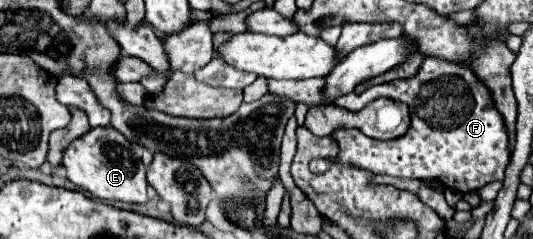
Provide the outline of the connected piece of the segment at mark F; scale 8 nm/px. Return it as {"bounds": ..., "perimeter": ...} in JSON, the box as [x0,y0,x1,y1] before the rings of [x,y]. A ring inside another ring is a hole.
{"bounds":[268,58,508,194],"perimeter":[[[424,58],[420,72],[414,78],[394,80],[388,84],[366,88],[360,94],[350,92],[338,98],[324,98],[324,88],[324,78],[268,80],[268,94],[282,96],[296,104],[306,104],[308,108],[338,106],[350,112],[358,112],[378,96],[388,96],[392,100],[404,100],[412,110],[412,124],[408,132],[396,140],[380,142],[364,136],[356,128],[338,128],[336,132],[332,132],[332,138],[340,148],[338,160],[342,164],[364,168],[372,174],[438,180],[446,188],[462,194],[480,190],[494,180],[504,180],[504,168],[508,164],[508,134],[504,120],[494,108],[488,88],[464,64],[446,62],[440,58]],[[420,88],[428,88],[428,96],[422,96],[422,102]]]}

